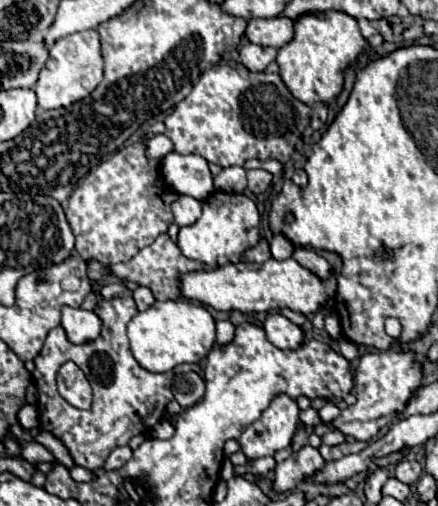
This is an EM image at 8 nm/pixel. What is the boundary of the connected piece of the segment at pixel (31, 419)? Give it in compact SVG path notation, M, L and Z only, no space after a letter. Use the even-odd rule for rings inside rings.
M22 405L18 409L18 423L24 427L24 429L34 429L38 427L38 411L34 405Z

